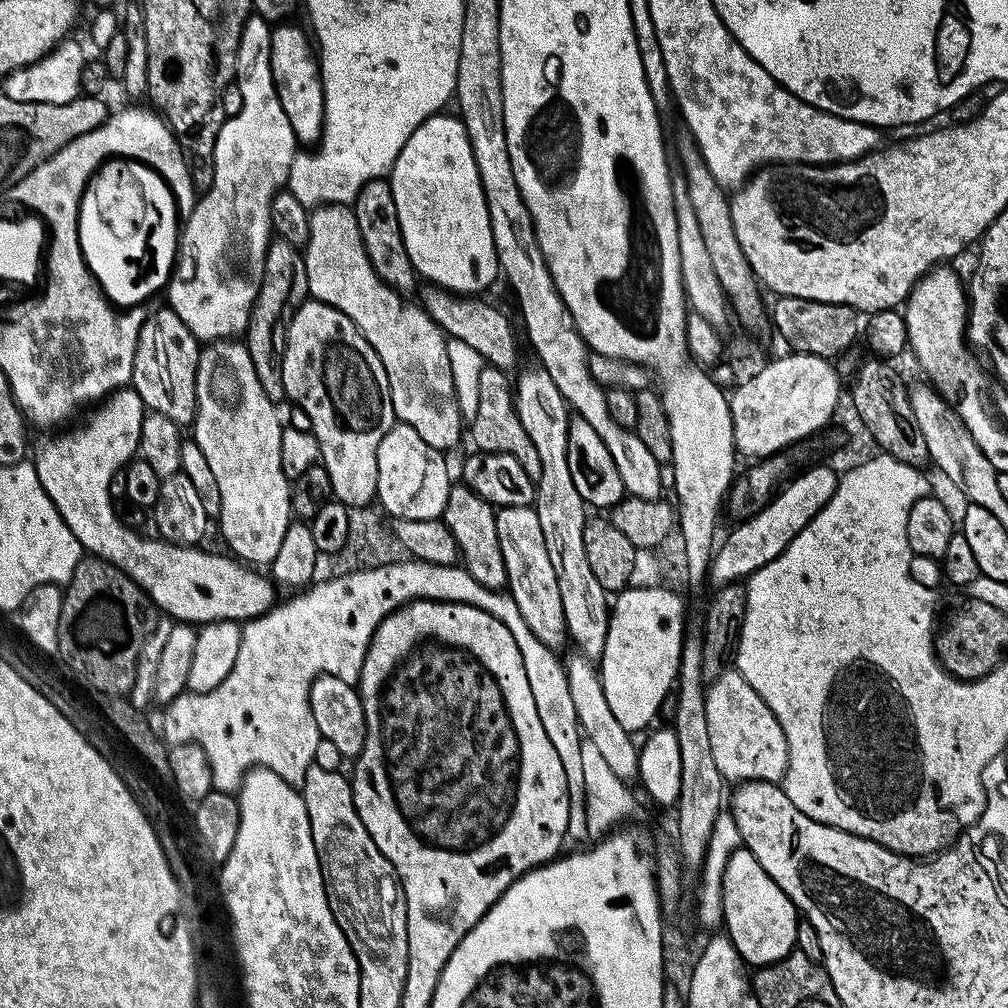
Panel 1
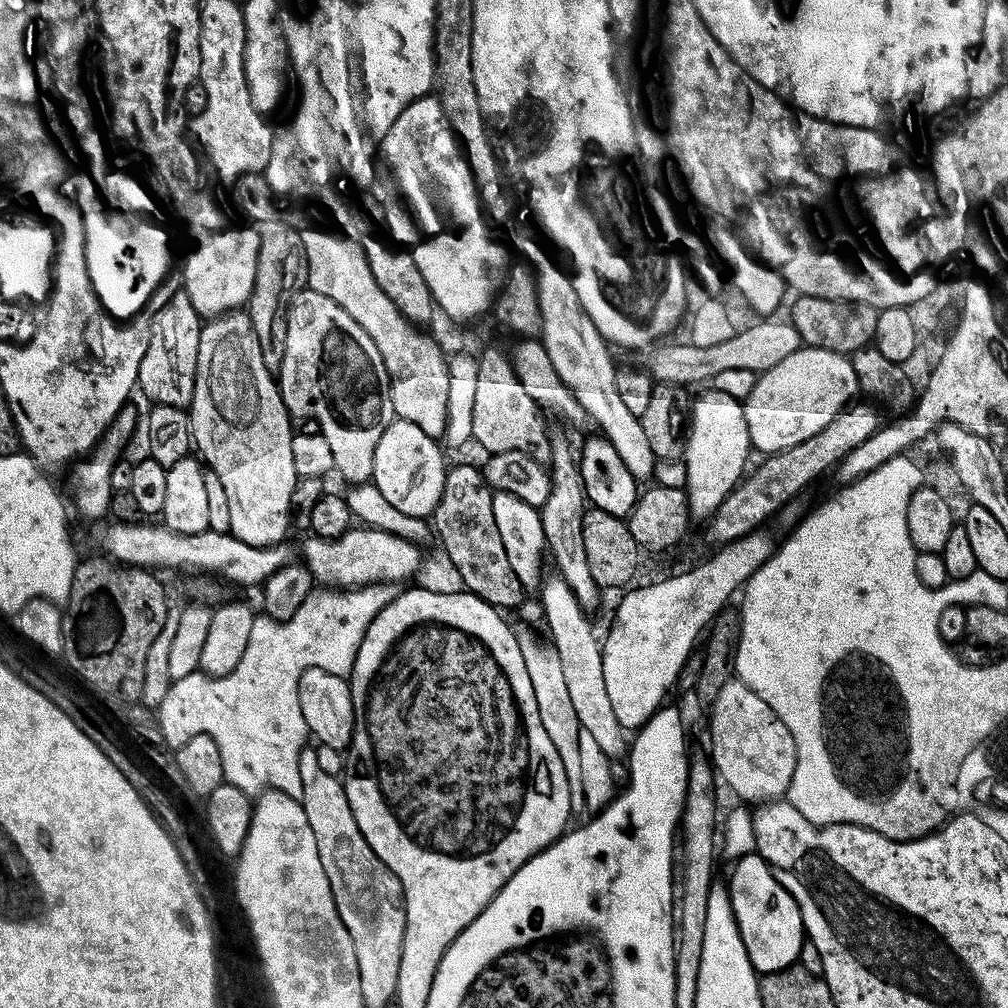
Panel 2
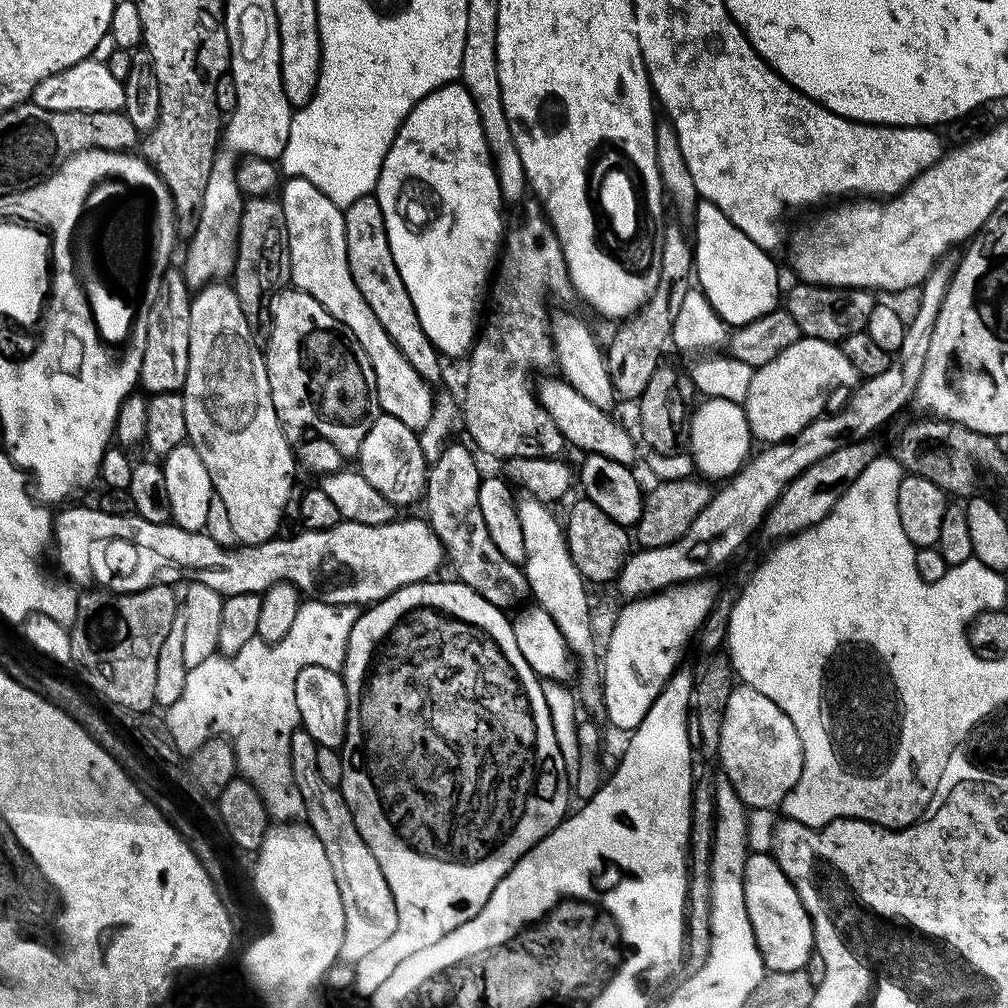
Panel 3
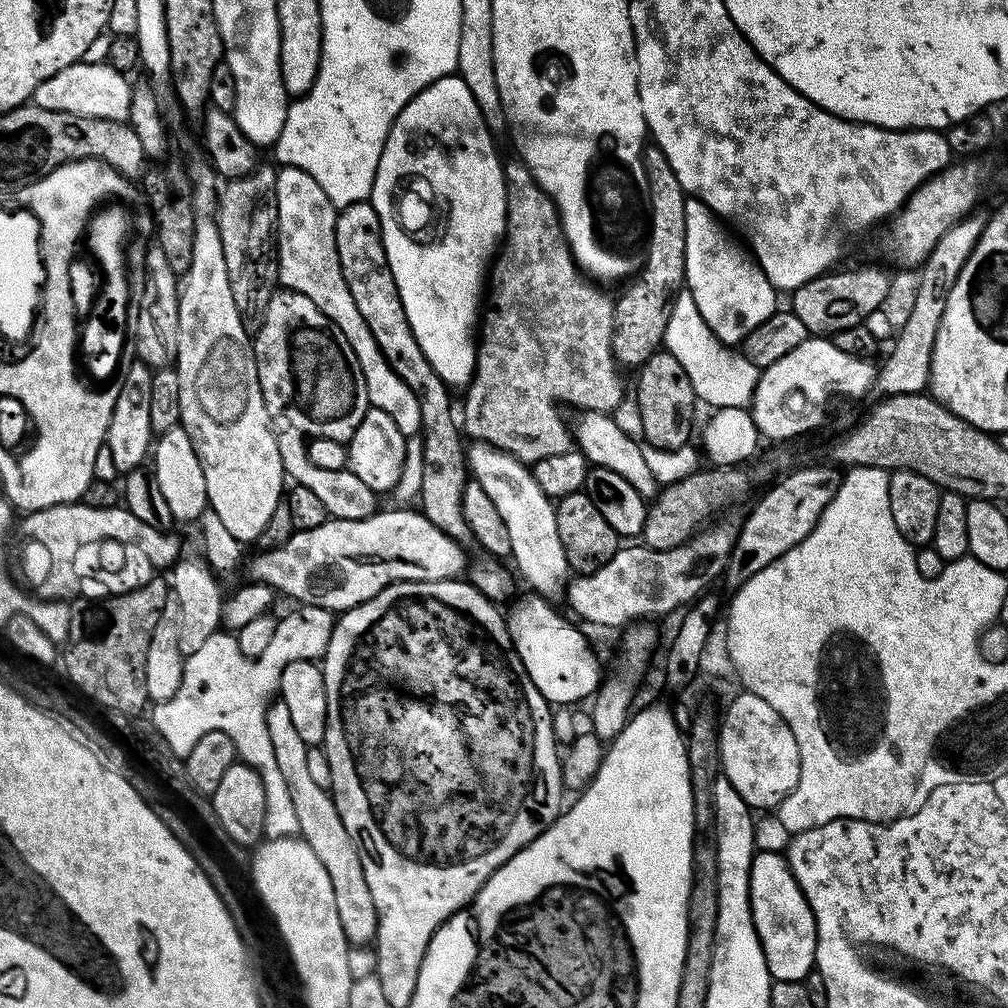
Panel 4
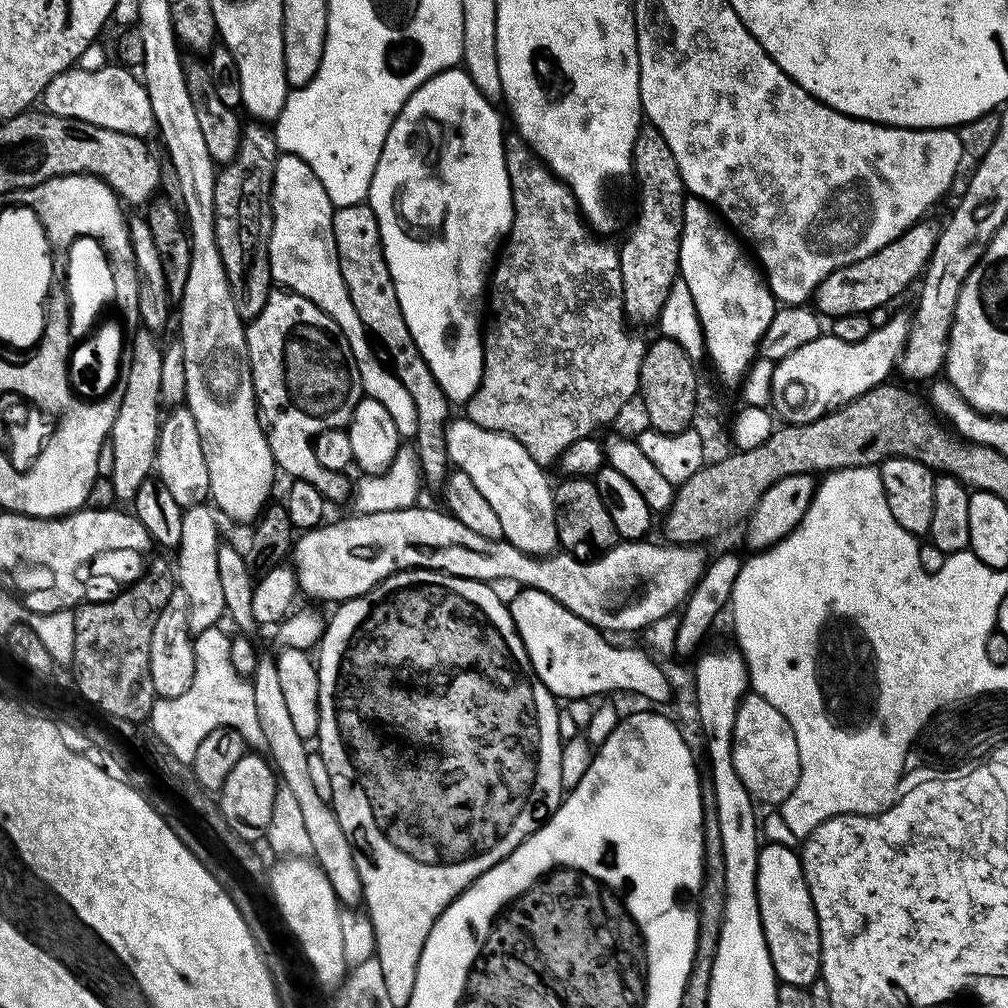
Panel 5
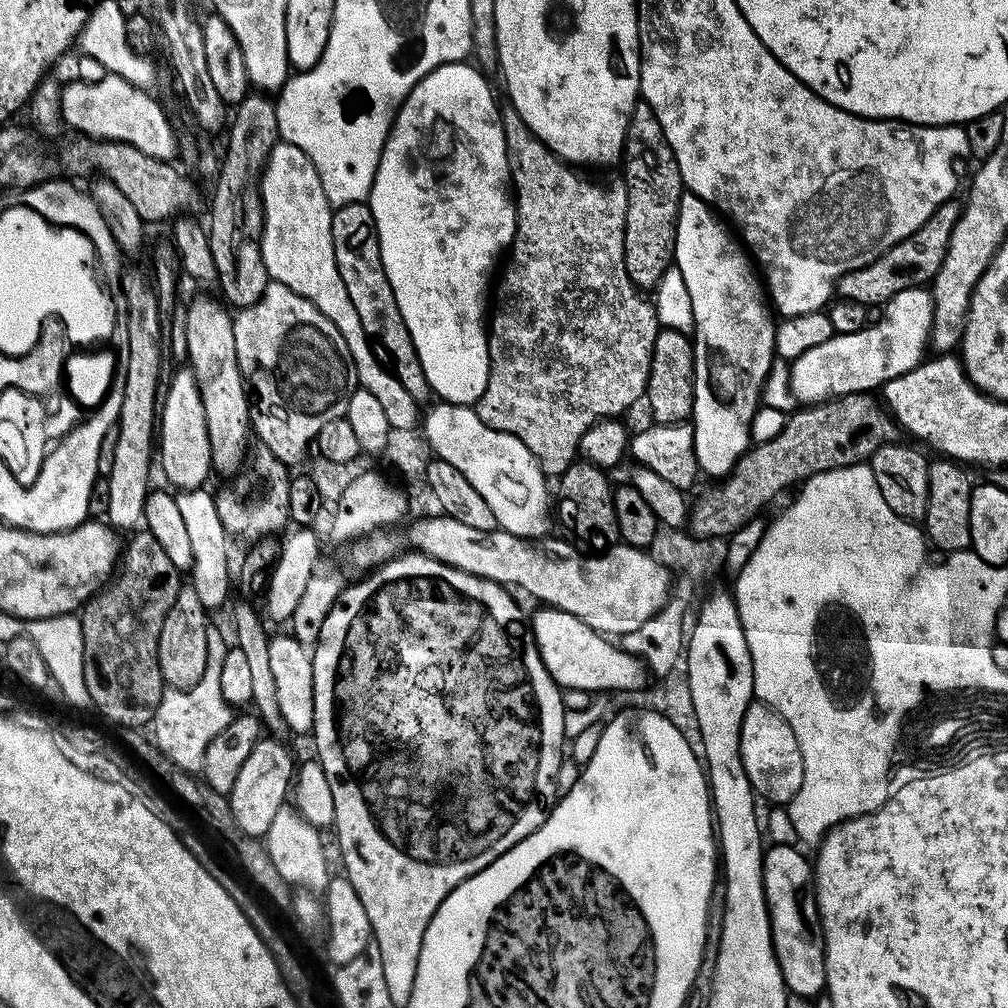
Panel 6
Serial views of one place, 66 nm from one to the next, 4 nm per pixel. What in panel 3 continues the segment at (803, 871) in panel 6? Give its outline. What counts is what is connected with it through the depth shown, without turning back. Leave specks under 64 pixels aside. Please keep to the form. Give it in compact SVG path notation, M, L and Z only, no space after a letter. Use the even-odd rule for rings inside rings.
M753 851L744 867L746 914L754 930L758 950L769 973L798 972L805 967L814 951L812 919L798 898L798 890L778 866L775 855Z

